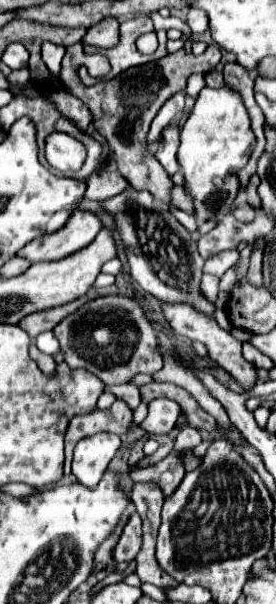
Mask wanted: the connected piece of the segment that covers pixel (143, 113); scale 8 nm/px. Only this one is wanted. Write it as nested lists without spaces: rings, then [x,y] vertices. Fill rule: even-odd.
[[[74,44],[74,46],[66,48],[66,56],[62,60],[62,70],[60,70],[60,80],[70,94],[74,94],[84,104],[88,104],[88,108],[94,116],[96,130],[106,138],[106,142],[110,146],[110,160],[114,160],[118,164],[118,172],[128,180],[128,184],[136,190],[148,190],[154,198],[158,198],[166,204],[170,200],[172,180],[168,178],[166,170],[160,166],[156,156],[148,152],[146,134],[148,134],[150,122],[172,94],[184,92],[186,80],[190,74],[214,70],[218,66],[220,58],[222,58],[222,54],[216,44],[210,44],[206,48],[206,52],[200,56],[194,56],[192,52],[186,52],[186,50],[178,50],[152,64],[144,64],[144,66],[126,70],[126,74],[120,74],[110,82],[84,86],[78,78],[80,44]]]

